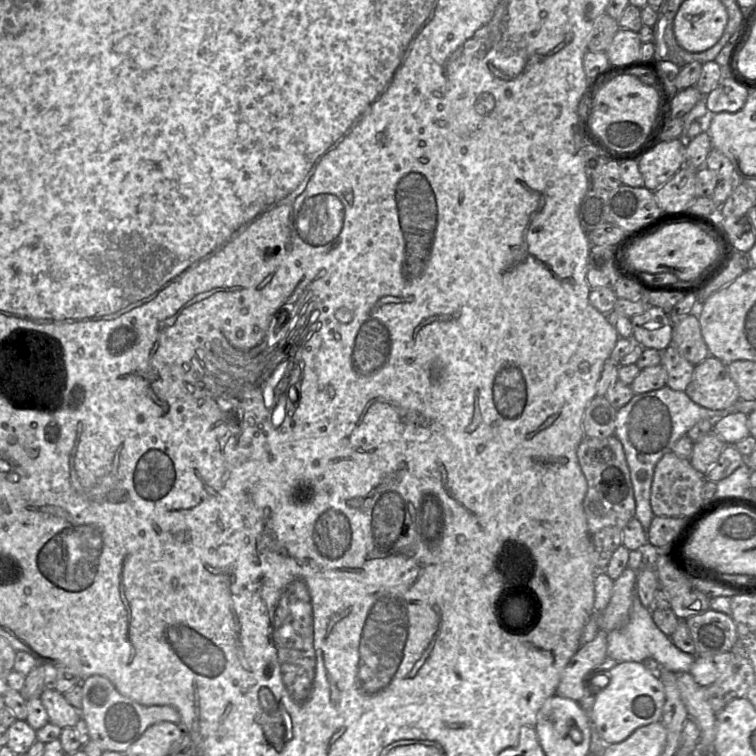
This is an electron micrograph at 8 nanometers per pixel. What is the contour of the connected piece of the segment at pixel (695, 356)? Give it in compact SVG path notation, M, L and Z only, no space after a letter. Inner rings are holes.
M693 314L685 316L673 329L673 344L691 364L697 365L710 354L703 339L699 319Z

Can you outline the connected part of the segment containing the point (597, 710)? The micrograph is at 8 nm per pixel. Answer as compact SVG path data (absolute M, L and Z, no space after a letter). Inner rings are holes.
M622 662L602 672L601 685L604 691L597 691L590 721L594 731L605 745L620 743L636 729L661 721L665 703L664 686L661 680L645 668L641 662Z

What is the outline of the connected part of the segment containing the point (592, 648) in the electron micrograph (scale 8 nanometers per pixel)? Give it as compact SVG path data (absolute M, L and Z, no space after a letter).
M599 630L593 640L581 645L563 670L555 695L576 702L590 695L587 677L607 658L607 635Z

